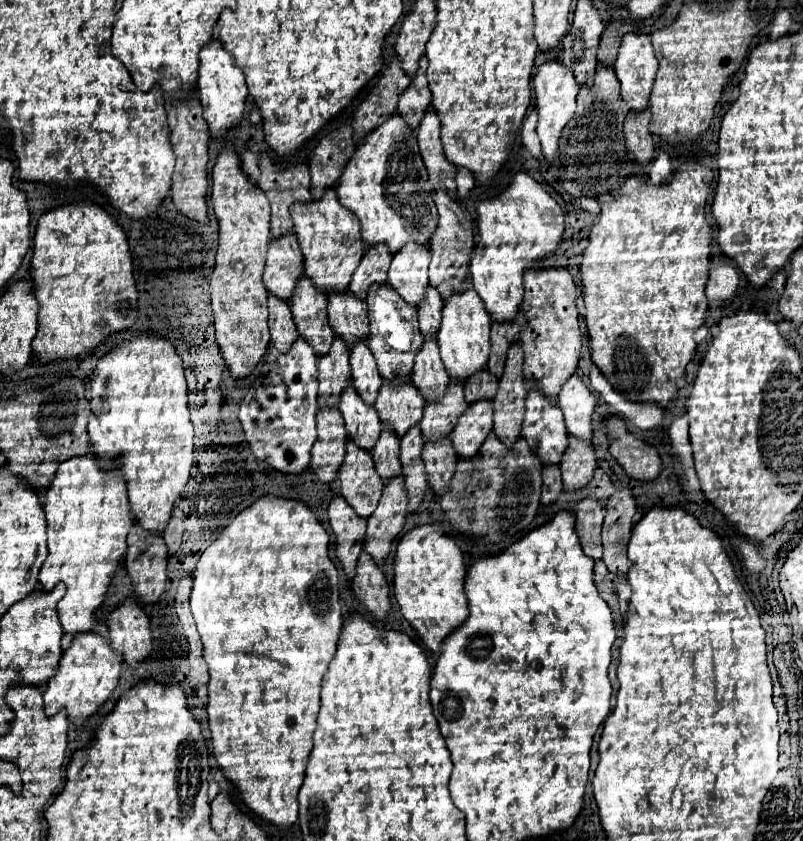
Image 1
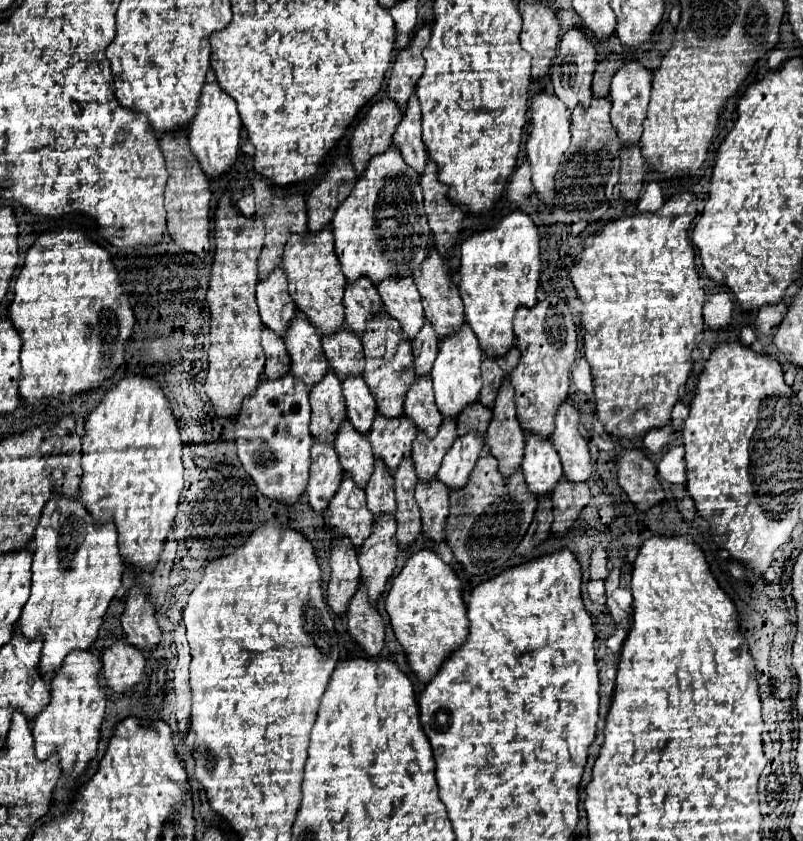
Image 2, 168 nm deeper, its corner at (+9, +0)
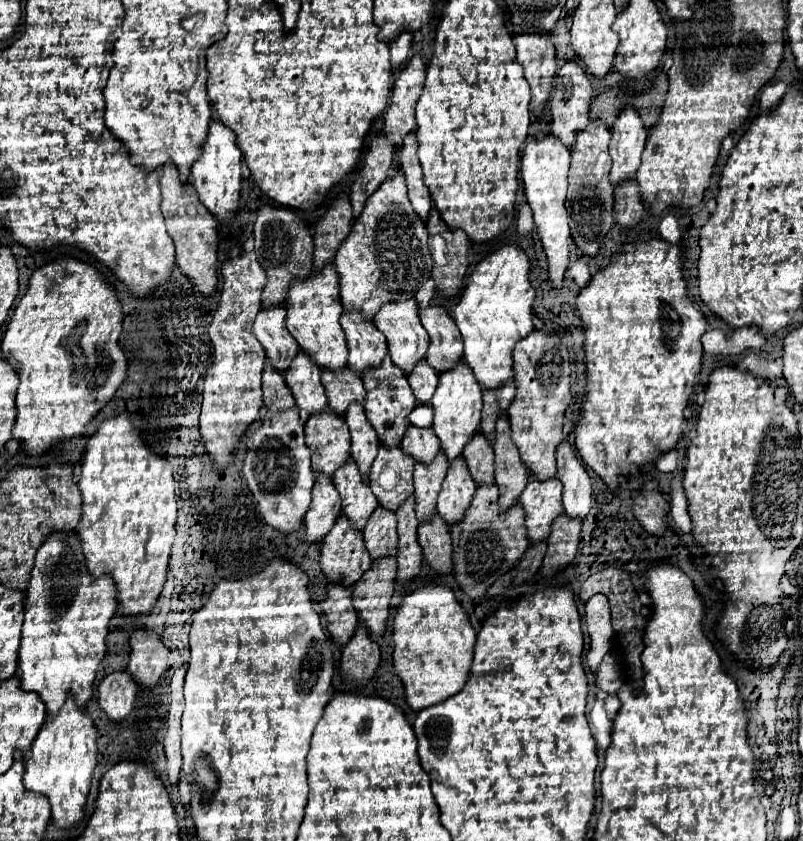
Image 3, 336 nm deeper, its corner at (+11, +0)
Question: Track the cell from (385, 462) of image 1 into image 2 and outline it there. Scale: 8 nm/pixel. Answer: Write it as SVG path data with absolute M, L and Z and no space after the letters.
M376 461L374 475L370 477L370 483L366 487L366 499L368 499L368 509L372 511L374 519L378 515L396 513L396 499L394 499L394 479L386 471L382 461Z

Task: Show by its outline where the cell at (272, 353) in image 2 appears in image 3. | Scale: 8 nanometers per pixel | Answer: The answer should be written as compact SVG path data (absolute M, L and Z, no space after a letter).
M266 363L266 367L264 367L262 389L264 389L266 407L270 407L274 411L282 411L282 409L292 407L292 403L294 403L292 391L284 383L282 373L276 371L276 367L272 367L272 363Z

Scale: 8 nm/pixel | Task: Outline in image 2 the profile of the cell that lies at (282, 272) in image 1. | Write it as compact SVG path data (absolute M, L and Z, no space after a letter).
M274 269L274 273L256 285L258 295L258 313L262 325L276 335L284 337L290 321L296 317L294 301L288 293L288 281L282 269Z

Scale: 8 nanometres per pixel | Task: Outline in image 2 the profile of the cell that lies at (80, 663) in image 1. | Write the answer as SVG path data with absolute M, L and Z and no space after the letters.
M74 651L66 657L60 673L52 679L50 687L52 687L52 699L50 705L46 707L44 713L40 713L34 721L32 721L32 735L34 735L34 749L36 749L36 757L38 759L48 759L50 755L58 753L60 755L60 767L62 773L66 777L78 779L80 775L86 773L88 763L96 757L98 751L98 741L100 741L100 725L104 719L104 707L106 707L106 699L104 693L98 685L98 673L100 673L102 665L98 661L98 657L94 657L90 651Z

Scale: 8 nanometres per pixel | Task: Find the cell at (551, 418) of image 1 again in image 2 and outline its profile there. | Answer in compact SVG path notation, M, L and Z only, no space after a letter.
M526 433L526 453L522 473L528 489L540 495L552 495L556 483L562 479L562 465L550 439Z

